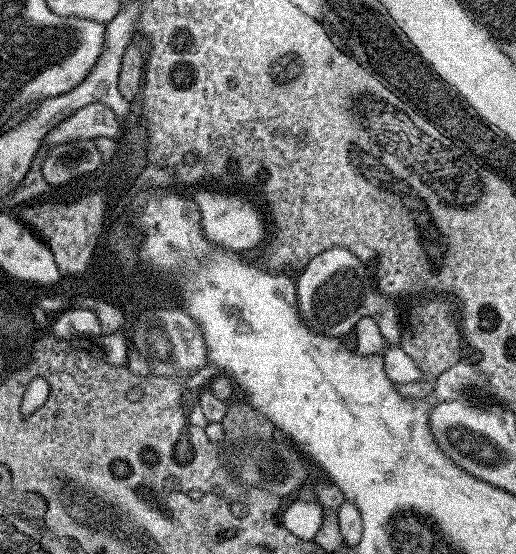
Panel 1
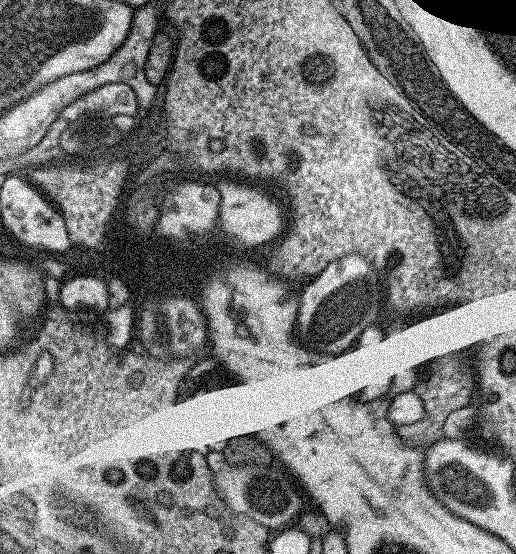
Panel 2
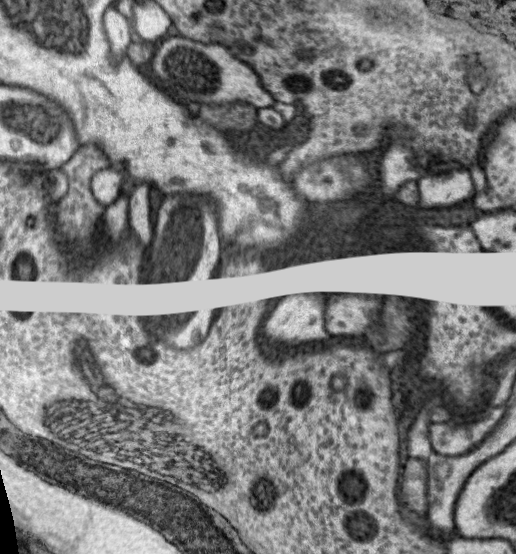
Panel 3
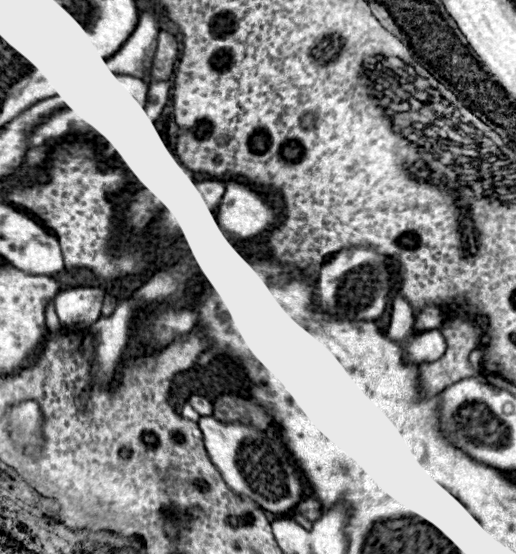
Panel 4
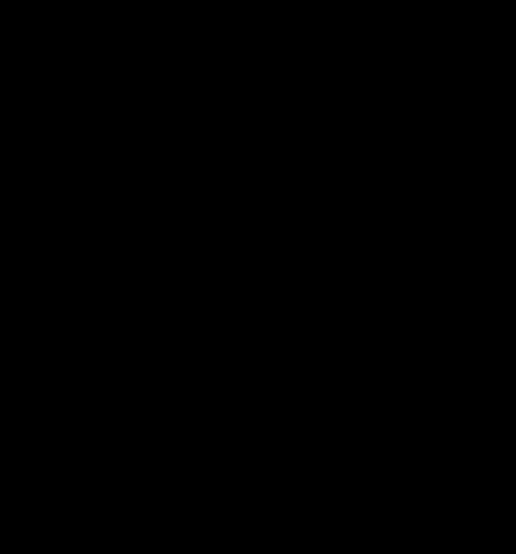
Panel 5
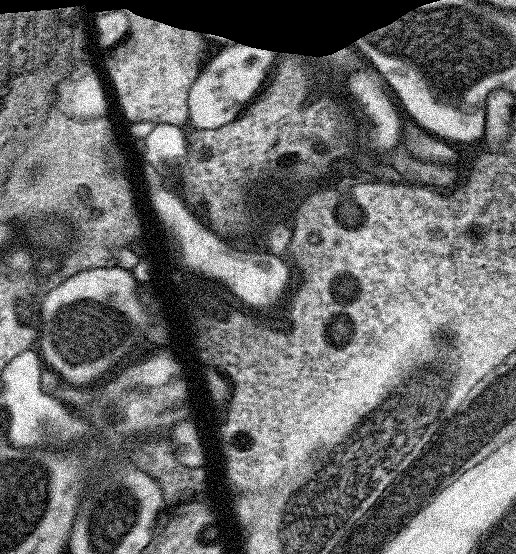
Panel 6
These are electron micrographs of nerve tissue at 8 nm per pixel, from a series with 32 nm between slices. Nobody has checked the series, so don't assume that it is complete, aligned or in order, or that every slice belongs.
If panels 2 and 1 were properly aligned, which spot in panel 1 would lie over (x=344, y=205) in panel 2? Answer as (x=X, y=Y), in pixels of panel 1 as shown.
(x=318, y=206)

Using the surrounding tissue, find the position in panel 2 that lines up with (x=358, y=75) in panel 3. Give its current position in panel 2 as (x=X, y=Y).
(x=126, y=467)

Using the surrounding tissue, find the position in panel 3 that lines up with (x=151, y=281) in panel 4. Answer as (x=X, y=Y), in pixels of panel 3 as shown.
(x=355, y=221)

